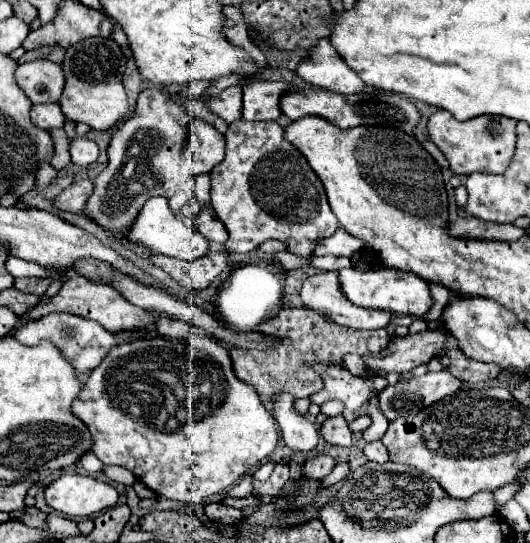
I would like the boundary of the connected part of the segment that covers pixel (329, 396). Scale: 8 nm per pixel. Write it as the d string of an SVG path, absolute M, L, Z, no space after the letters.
M316 364L314 370L324 380L324 388L310 398L314 404L340 400L348 410L358 412L372 400L372 396L378 396L388 386L386 378L376 376L376 380L364 380L364 376L352 376L348 370L340 370L336 366L324 368L324 364Z

